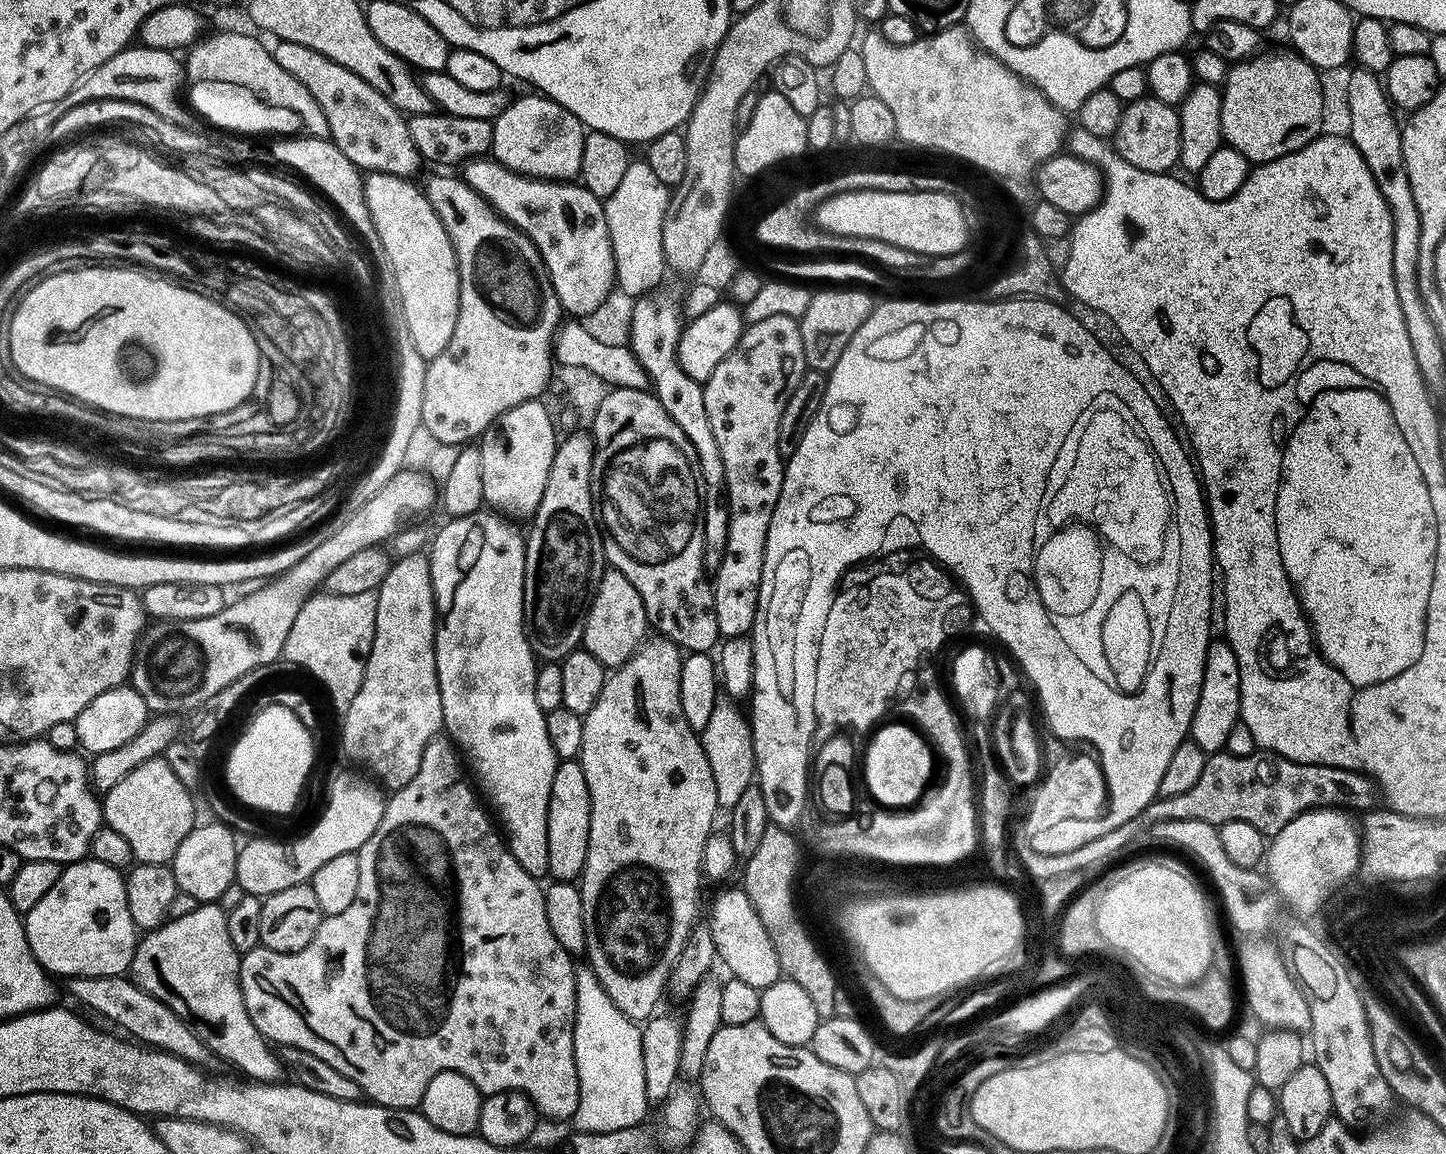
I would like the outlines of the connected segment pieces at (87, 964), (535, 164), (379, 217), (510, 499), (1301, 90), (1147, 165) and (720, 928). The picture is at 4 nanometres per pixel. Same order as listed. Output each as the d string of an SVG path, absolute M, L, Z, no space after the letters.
M93 858L61 871L49 893L23 917L34 958L53 977L121 976L132 967L138 929L127 905L125 873Z
M531 95L520 96L517 100L515 97L508 103L506 110L502 110L502 114L498 114L498 118L492 121L494 138L490 149L491 159L514 170L520 176L533 176L539 180L575 181L580 175L582 166L582 148L586 133L583 122L574 114L570 114L570 110L566 110L566 106L554 102L548 96Z
M369 172L363 177L366 206L372 215L374 230L378 234L381 248L387 264L392 268L392 279L398 293L398 301L406 326L409 327L410 338L418 353L426 361L433 360L450 342L454 334L454 326L458 318L460 305L460 275L456 265L454 246L438 218L438 214L430 206L419 187L412 185L411 179L402 176L391 176L385 172Z
M540 398L527 400L506 410L506 414L498 417L478 440L482 458L483 503L518 522L536 515L556 453L556 424L544 402Z
M1264 50L1255 56L1248 57L1247 60L1235 61L1235 63L1227 69L1227 76L1222 83L1221 134L1223 136L1223 143L1238 151L1239 154L1244 155L1245 158L1253 165L1265 164L1274 158L1282 158L1294 150L1302 150L1302 146L1306 146L1311 140L1314 140L1317 136L1321 135L1323 129L1320 128L1324 124L1324 88L1320 85L1321 73L1315 68L1315 66L1313 66L1310 62L1306 62L1294 50L1287 51L1288 52L1267 52L1267 50Z
M1147 94L1125 103L1122 122L1118 122L1114 137L1114 147L1119 156L1126 158L1130 166L1138 166L1138 170L1171 173L1180 163L1181 137L1179 111L1173 105L1158 102L1158 98Z
M743 887L728 888L717 894L716 901L712 904L710 923L719 963L724 963L735 979L761 990L781 979L782 973L774 942L770 942L770 934L766 926L762 926L762 918L758 918L758 910L754 910Z

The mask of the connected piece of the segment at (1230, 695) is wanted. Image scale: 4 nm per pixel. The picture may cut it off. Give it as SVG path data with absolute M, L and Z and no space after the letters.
M1224 638L1208 641L1206 666L1202 670L1202 690L1198 694L1198 706L1194 706L1194 718L1190 739L1206 753L1225 751L1227 738L1240 718L1240 683L1242 674L1238 674L1238 658Z

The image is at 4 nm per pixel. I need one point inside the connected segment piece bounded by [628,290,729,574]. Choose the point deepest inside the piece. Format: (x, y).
(654, 337)

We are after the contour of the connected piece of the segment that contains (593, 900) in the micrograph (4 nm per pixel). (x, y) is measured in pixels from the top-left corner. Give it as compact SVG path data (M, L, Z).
M663 638L645 639L621 668L615 669L605 679L602 694L598 694L598 702L594 710L583 717L582 744L578 759L582 766L582 774L586 774L586 786L590 786L590 846L586 850L586 866L578 881L578 887L584 899L584 917L586 918L587 963L592 972L602 982L602 990L631 1020L644 1022L657 1011L656 1003L660 995L665 995L668 976L678 962L682 950L686 946L688 936L698 919L696 911L700 908L700 880L702 881L702 854L709 836L714 831L712 823L716 820L716 812L720 808L715 789L714 777L710 772L710 764L700 745L700 737L686 720L682 712L682 701L679 698L679 683L682 677L682 650L672 640Z

